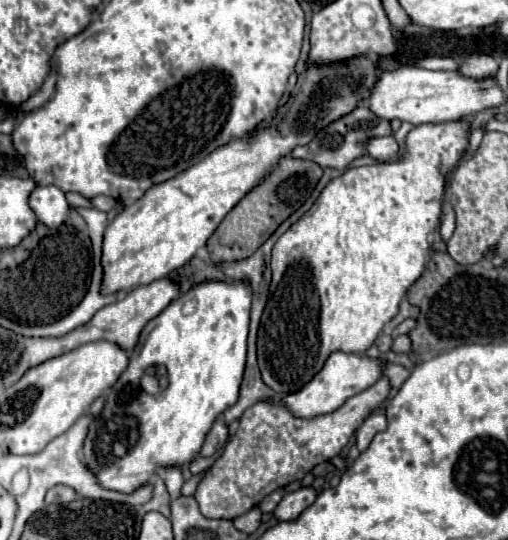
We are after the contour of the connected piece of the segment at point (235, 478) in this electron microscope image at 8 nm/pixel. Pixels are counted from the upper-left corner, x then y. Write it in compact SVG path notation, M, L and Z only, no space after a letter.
M381 377L375 385L347 399L339 409L313 419L293 417L285 407L255 403L241 415L237 433L229 439L221 457L209 467L197 485L195 501L209 519L235 519L257 507L269 493L301 481L315 465L335 457L349 441L365 417L381 405L389 393L389 379Z

